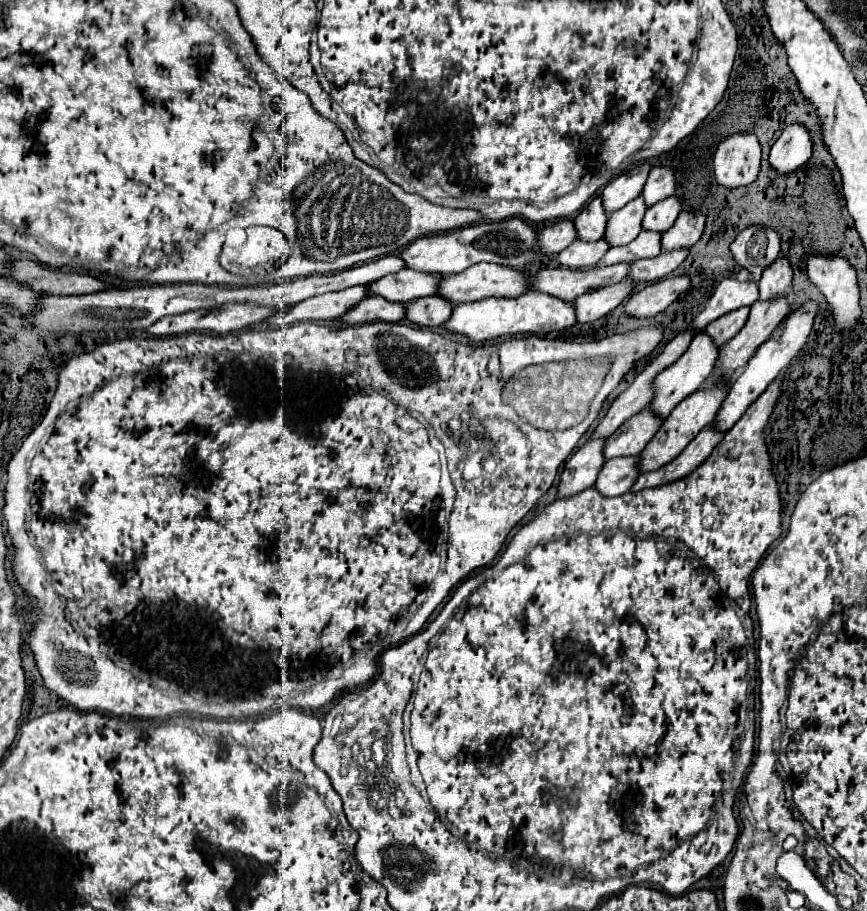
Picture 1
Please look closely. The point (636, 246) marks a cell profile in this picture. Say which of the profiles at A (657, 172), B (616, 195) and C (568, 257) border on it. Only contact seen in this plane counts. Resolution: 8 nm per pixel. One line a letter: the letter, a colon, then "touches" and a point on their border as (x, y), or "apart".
A: apart
B: apart
C: touches (603, 255)

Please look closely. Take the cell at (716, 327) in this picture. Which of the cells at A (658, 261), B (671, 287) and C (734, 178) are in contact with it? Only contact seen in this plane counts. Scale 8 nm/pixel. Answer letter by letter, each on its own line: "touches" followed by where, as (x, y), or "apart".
A: apart
B: apart
C: apart

